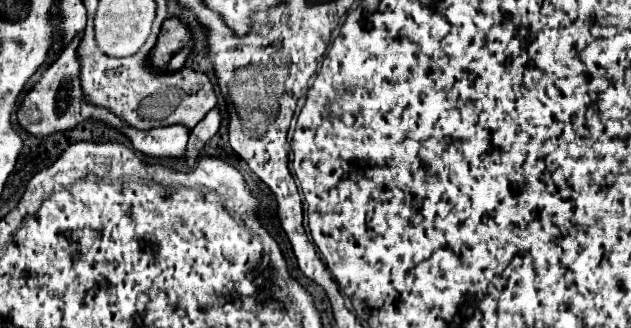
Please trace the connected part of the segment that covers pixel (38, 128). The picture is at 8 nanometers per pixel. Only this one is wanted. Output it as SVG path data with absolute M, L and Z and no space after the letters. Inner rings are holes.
M84 32L74 36L74 40L62 50L60 58L44 72L42 80L26 94L18 110L18 122L26 132L34 136L48 136L58 130L70 130L86 118L104 120L106 124L116 128L116 122L114 122L116 116L112 112L108 112L106 108L96 108L88 104L88 100L84 100L84 92L80 88L80 58L76 58L76 46L80 46L80 36L84 36Z

